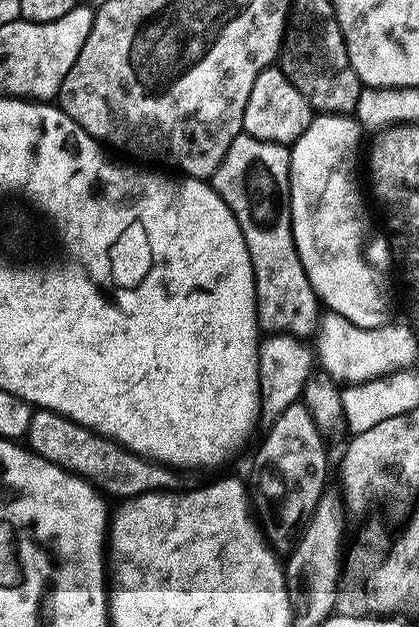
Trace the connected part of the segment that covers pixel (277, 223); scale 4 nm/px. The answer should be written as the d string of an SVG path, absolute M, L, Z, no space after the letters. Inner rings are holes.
M241 134L230 142L230 150L226 150L226 158L222 158L210 183L234 214L242 230L242 238L246 238L246 250L250 254L256 287L256 319L259 327L268 334L308 338L317 331L322 304L312 289L294 242L291 177L292 161L285 145Z

